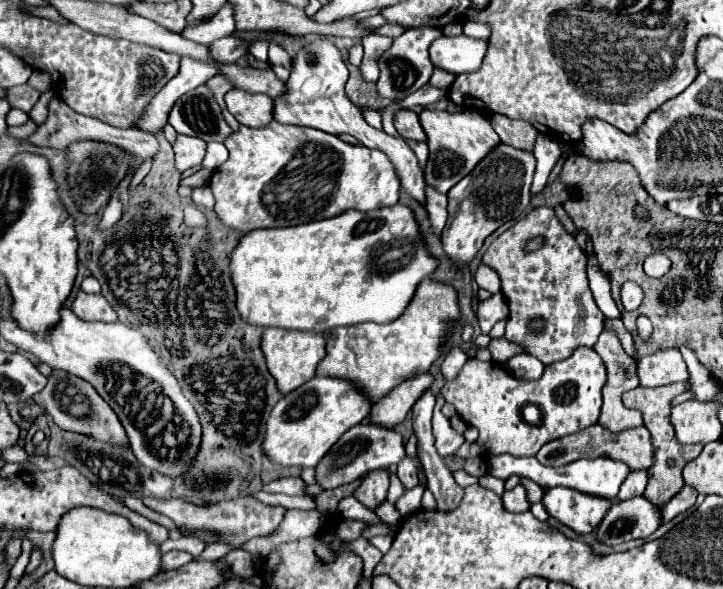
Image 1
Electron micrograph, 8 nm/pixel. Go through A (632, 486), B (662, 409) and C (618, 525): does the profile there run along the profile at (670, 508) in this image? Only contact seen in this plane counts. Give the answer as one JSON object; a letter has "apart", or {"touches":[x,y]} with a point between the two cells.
{"A":"apart","B":{"touches":[673,496]},"C":{"touches":[660,514]}}

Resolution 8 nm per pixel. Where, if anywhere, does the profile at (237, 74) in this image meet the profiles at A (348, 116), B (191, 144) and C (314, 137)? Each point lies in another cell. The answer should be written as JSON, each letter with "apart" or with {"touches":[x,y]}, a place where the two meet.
{"A":{"touches":[285,92]},"B":"apart","C":"apart"}

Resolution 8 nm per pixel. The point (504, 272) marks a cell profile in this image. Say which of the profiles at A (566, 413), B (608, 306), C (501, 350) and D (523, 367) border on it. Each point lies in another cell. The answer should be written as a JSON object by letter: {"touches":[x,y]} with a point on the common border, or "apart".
{"A":{"touches":[569,356]},"B":{"touches":[591,290]},"C":{"touches":[516,343]},"D":{"touches":[536,358]}}

